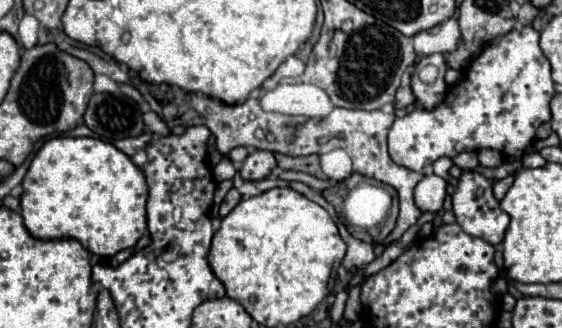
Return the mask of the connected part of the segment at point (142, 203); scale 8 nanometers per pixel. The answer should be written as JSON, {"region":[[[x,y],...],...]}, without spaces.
{"region":[[[58,136],[38,150],[24,180],[20,208],[34,238],[74,238],[98,256],[132,248],[146,232],[148,186],[142,170],[116,146],[98,138]]]}

